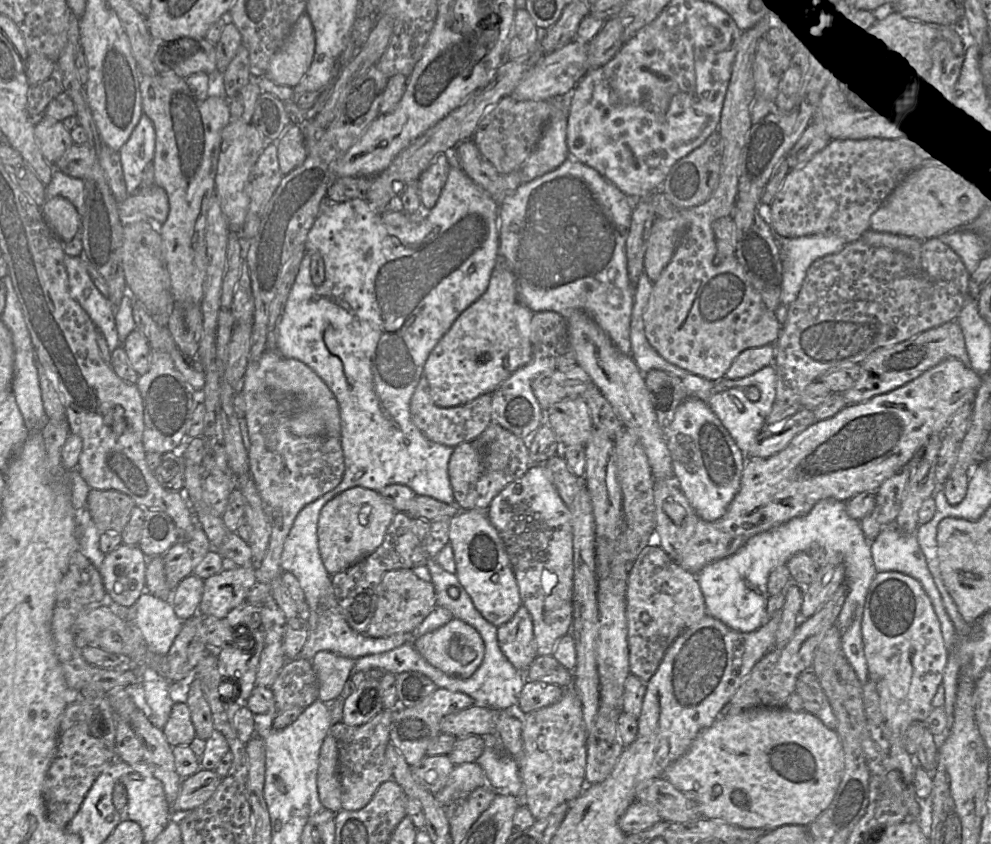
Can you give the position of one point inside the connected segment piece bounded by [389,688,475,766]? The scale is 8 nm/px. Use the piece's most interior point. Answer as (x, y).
(412, 729)

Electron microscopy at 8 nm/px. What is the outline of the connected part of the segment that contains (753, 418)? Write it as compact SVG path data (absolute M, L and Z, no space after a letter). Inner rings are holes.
M740 387L730 388L728 395L725 393L726 390L715 393L707 404L730 433L739 449L747 454L759 433L766 428L766 418L774 402L765 402L765 391L760 391L760 399L750 403L747 396L742 396L735 390L736 388ZM733 397L740 401L744 413L734 411L734 405L731 404L734 402Z

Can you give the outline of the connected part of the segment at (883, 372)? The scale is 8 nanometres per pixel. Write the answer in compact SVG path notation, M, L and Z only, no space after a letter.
M957 319L928 329L919 329L902 341L873 351L860 363L861 371L857 382L842 394L847 405L866 402L877 395L890 392L906 384L923 371L950 357L970 365L964 336Z

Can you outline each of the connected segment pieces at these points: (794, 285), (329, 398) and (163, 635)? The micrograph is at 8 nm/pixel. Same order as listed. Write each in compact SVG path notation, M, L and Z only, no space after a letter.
M814 234L781 239L781 304L791 305L798 297L811 264L842 250L848 242L836 235Z
M281 358L265 376L268 388L289 393L298 403L298 409L289 422L290 430L299 436L341 437L341 417L338 402L325 382L303 362Z
M146 590L143 591L133 605L132 624L145 640L148 648L157 654L165 656L174 639L182 628L182 621L175 613L170 600L160 599Z

